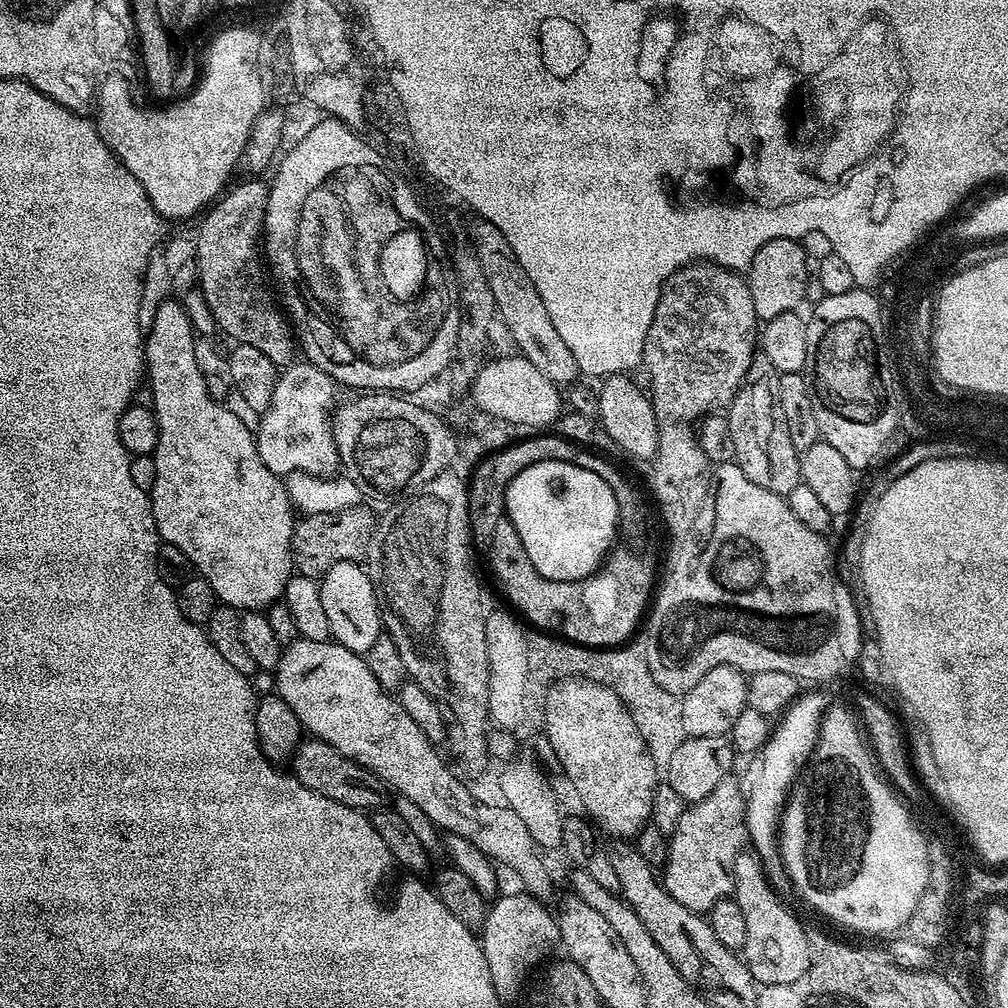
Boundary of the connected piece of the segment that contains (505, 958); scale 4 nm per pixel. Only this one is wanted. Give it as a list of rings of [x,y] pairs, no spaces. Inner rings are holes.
[[[525,892],[518,896],[502,897],[496,901],[495,908],[489,910],[484,920],[484,930],[480,933],[481,948],[487,965],[490,966],[491,982],[502,998],[514,995],[522,986],[528,974],[534,969],[559,943],[559,921],[548,912],[548,906]]]

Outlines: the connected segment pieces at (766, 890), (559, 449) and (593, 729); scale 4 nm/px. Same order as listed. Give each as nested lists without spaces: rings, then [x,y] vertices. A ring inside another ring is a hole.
[[[755,851],[741,852],[734,862],[732,890],[734,899],[742,910],[742,918],[746,918],[746,942],[742,949],[742,959],[757,985],[761,980],[788,981],[799,976],[808,960],[804,936],[801,936],[805,925],[783,904],[785,901],[768,881],[764,864]]]
[[[528,434],[513,443],[483,457],[484,461],[473,470],[468,485],[469,522],[471,524],[473,541],[480,542],[484,536],[484,504],[488,508],[500,508],[504,502],[504,490],[508,483],[516,477],[526,466],[539,460],[565,460],[574,466],[582,466],[582,470],[596,468],[594,474],[602,478],[612,488],[620,488],[620,492],[628,492],[632,486],[623,474],[608,460],[603,460],[596,452],[587,452],[560,436],[544,436],[548,434]]]
[[[566,684],[560,686],[560,694],[552,694],[550,697],[550,724],[555,730],[552,755],[560,752],[562,773],[568,776],[573,790],[588,808],[587,815],[596,816],[595,823],[601,829],[604,827],[610,835],[616,836],[612,838],[635,837],[652,815],[652,799],[656,787],[650,784],[648,756],[642,755],[639,739],[629,717],[624,716],[622,710],[618,712],[616,700],[608,700],[608,694],[596,684]]]

